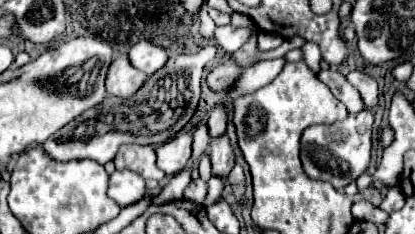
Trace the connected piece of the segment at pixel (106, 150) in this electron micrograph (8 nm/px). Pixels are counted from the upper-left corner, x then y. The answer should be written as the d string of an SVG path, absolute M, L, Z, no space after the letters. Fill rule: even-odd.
M205 46L199 54L191 56L171 56L161 70L145 80L145 84L131 98L107 96L101 104L89 108L73 122L65 124L45 142L45 150L61 162L89 158L99 164L107 164L115 158L123 144L139 146L159 146L173 138L191 120L199 102L199 84L205 62L217 54L215 46ZM153 132L153 134L143 134Z

